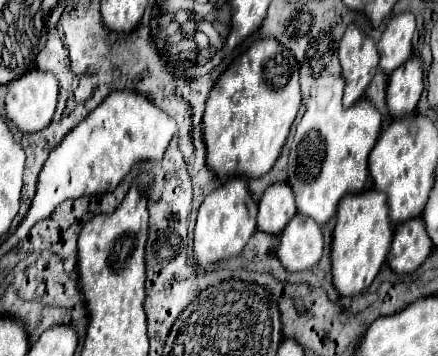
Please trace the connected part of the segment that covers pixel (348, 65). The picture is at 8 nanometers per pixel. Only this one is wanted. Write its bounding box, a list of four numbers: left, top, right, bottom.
[339,24,379,108]

